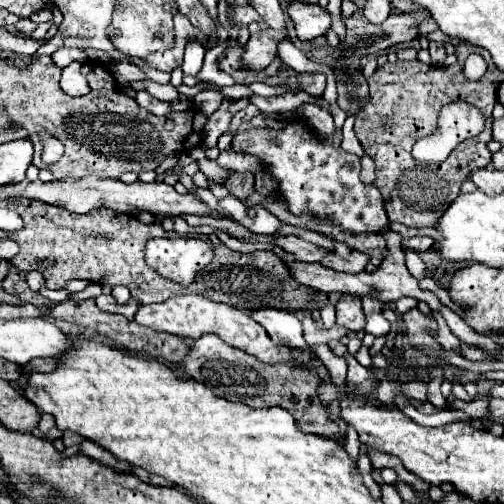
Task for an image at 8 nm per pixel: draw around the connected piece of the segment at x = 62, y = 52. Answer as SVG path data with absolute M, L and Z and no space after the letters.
M58 49L54 55L54 63L62 69L74 61L80 61L80 63L86 63L88 61L88 55L82 51L82 49Z

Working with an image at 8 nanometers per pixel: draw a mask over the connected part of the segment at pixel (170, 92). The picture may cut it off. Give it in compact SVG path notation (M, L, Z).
M144 81L144 87L148 89L148 93L160 101L172 101L176 99L176 89L168 83L168 85L160 85L160 83L154 83L154 81Z

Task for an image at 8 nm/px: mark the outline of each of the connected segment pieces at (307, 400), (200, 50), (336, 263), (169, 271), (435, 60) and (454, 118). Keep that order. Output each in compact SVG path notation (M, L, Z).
M204 335L194 341L190 353L184 359L182 373L200 383L210 385L218 397L224 397L230 401L240 401L254 409L282 407L288 413L292 413L292 417L296 417L300 431L338 439L338 427L328 417L326 407L320 403L320 399L316 395L318 379L316 379L316 375L312 375L312 379L310 379L308 369L294 369L290 365L268 365L268 363L262 363L256 357L224 343L216 335Z
M188 41L182 62L183 74L196 76L198 69L202 68L205 53L204 45L198 41Z
M354 251L354 253L350 253L348 259L340 259L340 257L334 257L334 253L328 253L328 257L324 257L324 261L320 261L320 263L328 269L334 269L334 271L360 273L360 271L364 271L366 261L368 261L368 255Z
M164 237L146 245L146 263L176 283L188 283L212 261L212 247L198 237Z
M430 41L428 51L430 51L430 55L432 55L432 65L434 65L434 67L444 67L444 59L446 59L444 43L434 43L434 41Z
M466 101L446 105L438 115L438 133L418 139L412 155L420 163L442 163L450 151L484 129L484 115Z

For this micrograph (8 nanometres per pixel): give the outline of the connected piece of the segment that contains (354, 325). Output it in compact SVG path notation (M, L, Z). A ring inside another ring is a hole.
M342 295L338 305L336 305L336 319L338 319L338 325L342 325L350 331L364 329L366 317L362 313L360 299L352 297L352 295Z

